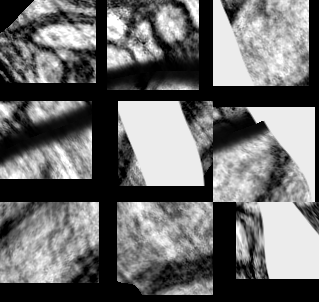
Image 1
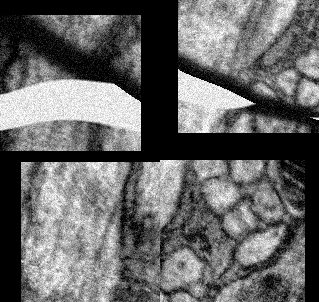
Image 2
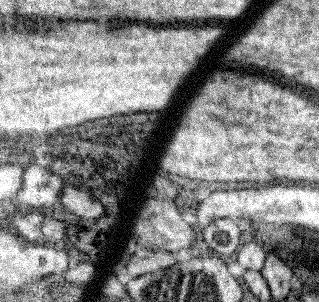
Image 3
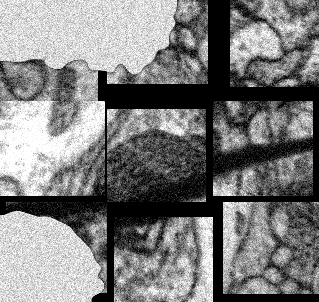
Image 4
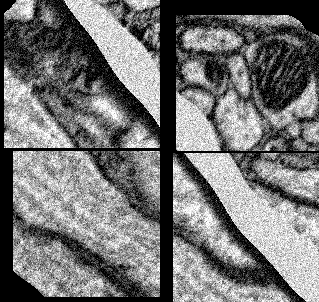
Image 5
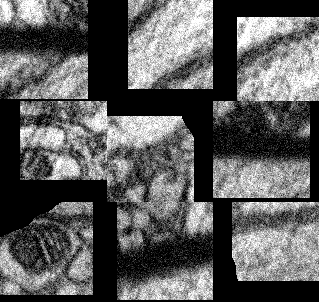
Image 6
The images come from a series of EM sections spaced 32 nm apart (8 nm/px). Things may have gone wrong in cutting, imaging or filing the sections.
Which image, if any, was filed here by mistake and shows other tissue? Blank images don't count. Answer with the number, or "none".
4

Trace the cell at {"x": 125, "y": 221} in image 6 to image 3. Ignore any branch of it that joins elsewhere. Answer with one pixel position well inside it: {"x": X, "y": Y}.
{"x": 257, "y": 284}

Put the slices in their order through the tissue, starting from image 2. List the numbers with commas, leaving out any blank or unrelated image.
2, 1, 5, 6, 3

